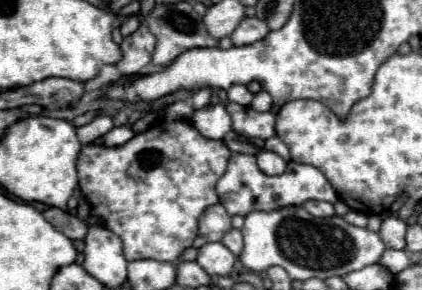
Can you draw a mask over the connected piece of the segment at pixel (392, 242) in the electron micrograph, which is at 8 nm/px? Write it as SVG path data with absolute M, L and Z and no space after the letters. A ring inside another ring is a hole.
M388 217L382 221L380 237L386 247L390 249L404 249L406 247L406 221L400 217Z

